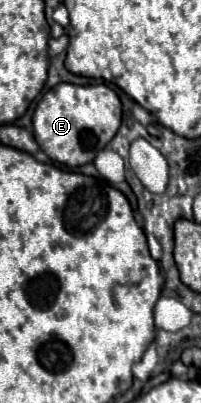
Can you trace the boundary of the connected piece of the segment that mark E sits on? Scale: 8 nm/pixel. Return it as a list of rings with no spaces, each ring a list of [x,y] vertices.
[[[58,83],[38,101],[32,117],[34,139],[40,149],[58,163],[78,167],[94,161],[94,155],[106,147],[116,135],[122,121],[122,105],[118,95],[106,85],[74,85]]]

